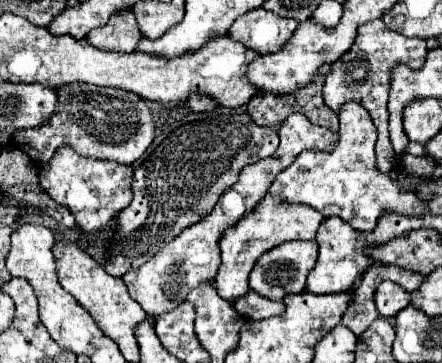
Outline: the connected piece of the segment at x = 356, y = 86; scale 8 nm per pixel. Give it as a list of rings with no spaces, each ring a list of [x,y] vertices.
[[[382,19],[364,23],[358,27],[358,35],[350,51],[346,51],[340,57],[340,63],[334,63],[332,71],[326,75],[324,83],[324,99],[330,109],[338,111],[342,103],[350,99],[358,99],[372,115],[372,121],[378,129],[378,141],[376,141],[376,159],[380,171],[390,171],[396,165],[396,153],[392,149],[390,137],[388,137],[388,91],[390,91],[390,77],[392,69],[398,65],[408,65],[410,69],[420,69],[426,59],[426,39],[418,37],[404,37],[396,31],[390,31]]]

